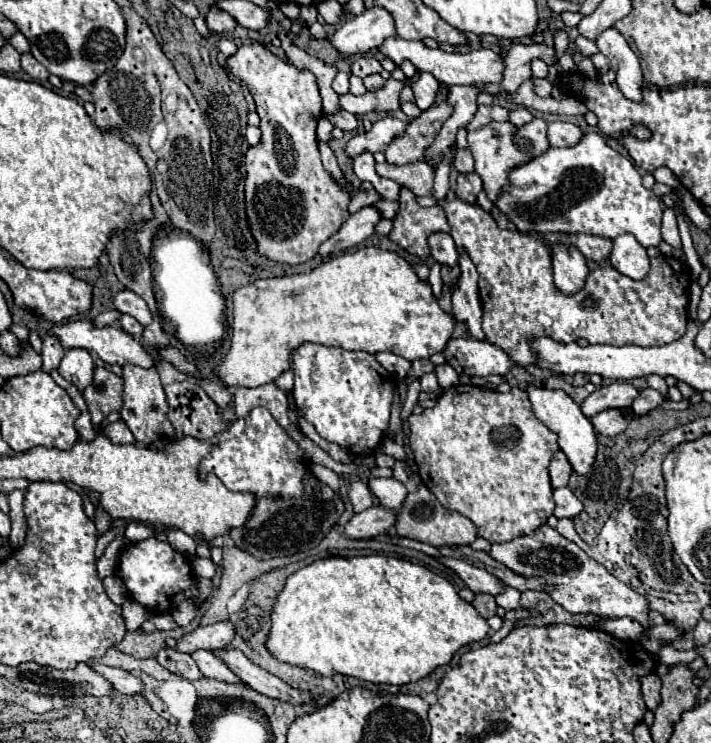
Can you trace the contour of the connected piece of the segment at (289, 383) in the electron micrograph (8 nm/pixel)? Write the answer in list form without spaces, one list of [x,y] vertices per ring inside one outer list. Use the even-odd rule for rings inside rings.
[[[290,368],[287,372],[284,372],[276,381],[275,384],[286,392],[288,395],[292,389],[294,384],[294,373]]]

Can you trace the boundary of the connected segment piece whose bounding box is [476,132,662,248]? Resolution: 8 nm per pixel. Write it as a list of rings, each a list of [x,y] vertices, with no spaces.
[[[598,132],[584,134],[580,142],[570,148],[548,148],[530,162],[512,168],[508,176],[510,180],[496,200],[492,200],[486,190],[480,190],[476,206],[488,214],[492,214],[496,206],[498,214],[506,216],[520,232],[568,232],[604,236],[610,240],[630,232],[646,248],[658,246],[662,240],[660,198],[642,186],[642,176],[632,160],[618,156],[618,152],[606,144],[606,136]]]

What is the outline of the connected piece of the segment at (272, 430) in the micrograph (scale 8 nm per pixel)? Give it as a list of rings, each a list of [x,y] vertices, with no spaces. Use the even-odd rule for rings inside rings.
[[[254,408],[248,418],[236,418],[228,430],[232,432],[232,438],[216,442],[212,456],[200,462],[202,476],[216,474],[230,490],[252,492],[256,496],[302,496],[302,476],[308,462],[304,464],[300,448],[276,424],[266,408]]]

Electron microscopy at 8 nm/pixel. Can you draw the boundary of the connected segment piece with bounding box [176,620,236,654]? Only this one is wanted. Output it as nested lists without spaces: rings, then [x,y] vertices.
[[[224,620],[224,622],[196,628],[192,634],[186,634],[184,638],[180,638],[176,648],[186,654],[190,654],[198,648],[204,648],[204,650],[224,648],[232,642],[232,636],[236,636],[236,628],[232,628],[230,620]]]

